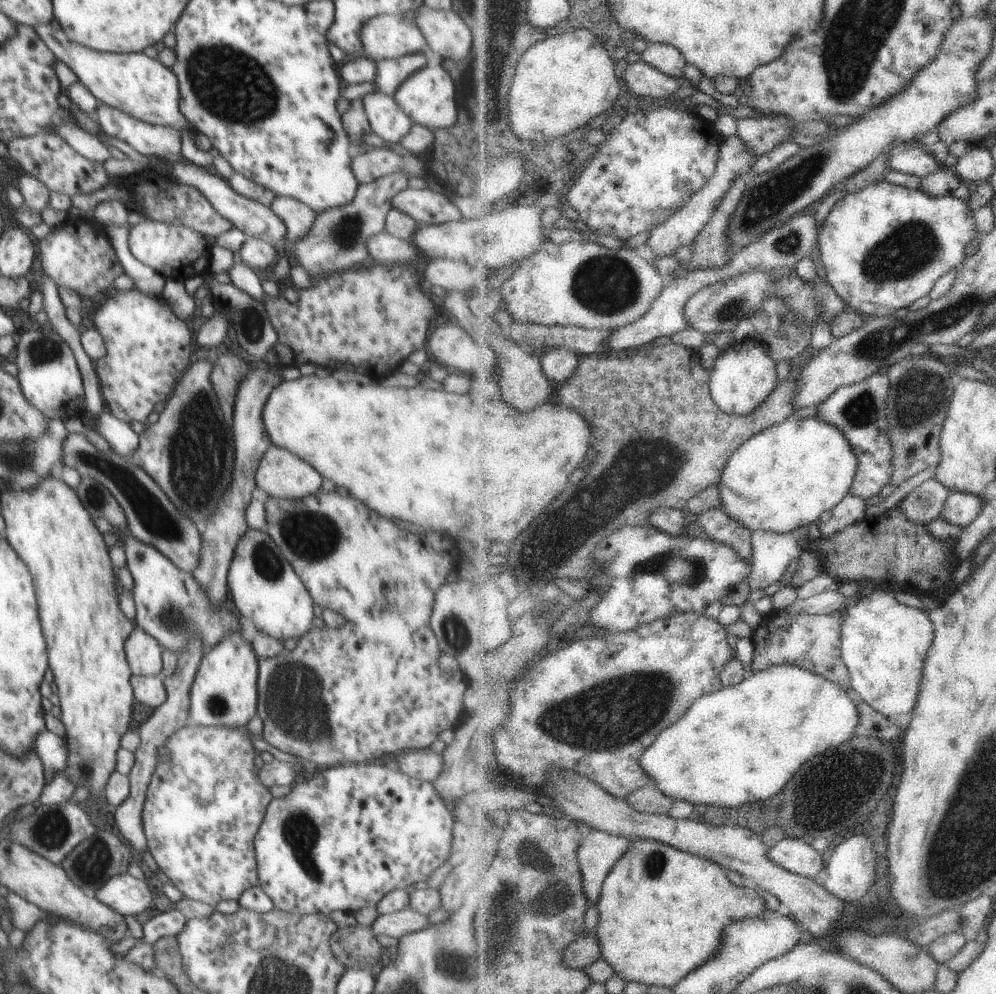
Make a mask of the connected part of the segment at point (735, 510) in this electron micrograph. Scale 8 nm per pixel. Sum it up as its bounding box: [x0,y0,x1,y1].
[723,414,860,533]

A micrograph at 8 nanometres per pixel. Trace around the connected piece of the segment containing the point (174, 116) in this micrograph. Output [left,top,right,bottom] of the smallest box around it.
[34,24,193,133]

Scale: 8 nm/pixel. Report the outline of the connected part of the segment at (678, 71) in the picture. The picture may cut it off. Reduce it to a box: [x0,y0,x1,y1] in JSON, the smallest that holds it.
[641,42,687,80]

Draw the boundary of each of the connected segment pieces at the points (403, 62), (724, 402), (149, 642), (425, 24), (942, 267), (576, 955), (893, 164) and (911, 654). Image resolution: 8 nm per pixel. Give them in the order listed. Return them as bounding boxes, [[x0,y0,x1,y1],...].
[[372,52,426,97],[713,341,781,416],[125,628,163,675],[415,4,475,61],[819,178,976,318],[564,933,604,969],[888,144,940,180],[842,588,932,718]]

